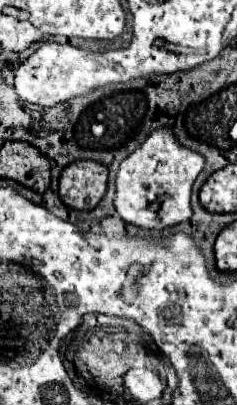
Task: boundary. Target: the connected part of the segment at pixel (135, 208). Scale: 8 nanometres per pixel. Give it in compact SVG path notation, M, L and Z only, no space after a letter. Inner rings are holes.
M167 125L153 129L145 141L119 165L115 193L117 213L125 223L133 223L145 229L165 229L181 221L189 221L191 187L197 175L203 171L203 165L203 155L181 145Z

